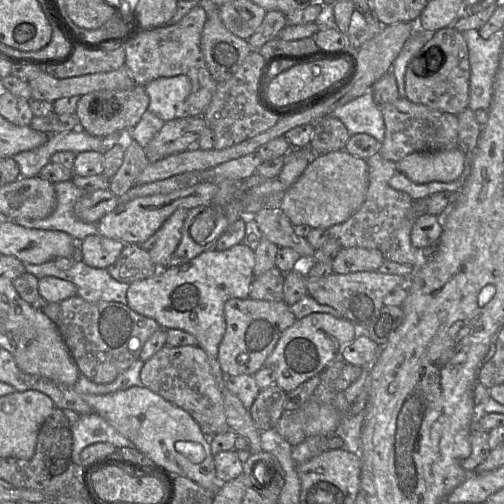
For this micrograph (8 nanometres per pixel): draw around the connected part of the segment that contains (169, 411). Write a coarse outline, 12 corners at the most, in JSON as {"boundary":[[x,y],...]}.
{"boundary":[[145,386],[82,394],[134,447],[216,493],[209,438]]}

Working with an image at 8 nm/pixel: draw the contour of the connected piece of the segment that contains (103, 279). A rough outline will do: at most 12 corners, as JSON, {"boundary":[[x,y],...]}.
{"boundary":[[54,260],[25,264],[38,279],[52,276],[73,283],[89,303],[127,304],[129,284],[107,269],[74,261],[60,270]]}

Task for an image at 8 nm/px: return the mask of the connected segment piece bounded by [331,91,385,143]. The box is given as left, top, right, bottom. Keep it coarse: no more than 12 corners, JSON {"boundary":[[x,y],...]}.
{"boundary":[[371,91],[331,115],[350,135],[384,140],[384,118]]}

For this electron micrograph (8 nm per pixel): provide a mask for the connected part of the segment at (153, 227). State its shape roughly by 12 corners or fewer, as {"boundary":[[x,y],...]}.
{"boundary":[[200,182],[122,201],[98,234],[141,245],[178,209],[207,205],[218,192]]}

